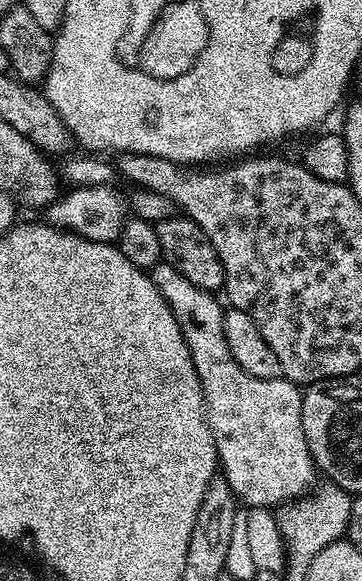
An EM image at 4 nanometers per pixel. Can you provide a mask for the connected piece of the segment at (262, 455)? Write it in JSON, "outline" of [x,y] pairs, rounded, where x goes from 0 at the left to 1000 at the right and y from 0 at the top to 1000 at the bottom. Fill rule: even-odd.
{"outline":[[[456,448],[434,451],[412,473],[453,509],[464,530],[475,530],[497,558],[497,571],[508,571],[530,627],[541,627],[541,640],[552,647],[558,685],[569,692],[569,728],[580,731],[597,764],[608,816],[641,840],[649,859],[680,874],[765,874],[854,852],[870,835],[873,804],[834,735],[837,673],[782,649],[718,654],[707,647],[685,647],[685,640],[674,640],[674,633],[641,620],[641,606],[630,606],[630,592],[619,585],[619,527],[591,515],[599,511],[583,501],[541,496],[530,482],[508,482],[508,475],[497,475],[497,468],[486,468],[486,461],[475,461]]]}

